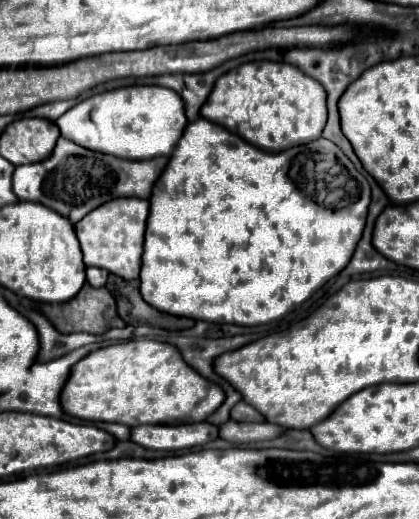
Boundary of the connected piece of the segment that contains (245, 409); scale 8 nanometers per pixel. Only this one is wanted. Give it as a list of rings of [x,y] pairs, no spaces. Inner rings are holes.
[[[240,401],[240,403],[236,403],[236,405],[234,405],[234,409],[231,410],[230,417],[231,419],[242,422],[262,423],[265,421],[265,418],[260,415],[254,407],[250,407],[250,405],[248,405],[248,403],[244,403],[244,401]]]

